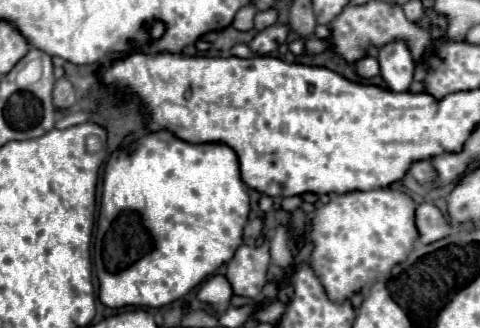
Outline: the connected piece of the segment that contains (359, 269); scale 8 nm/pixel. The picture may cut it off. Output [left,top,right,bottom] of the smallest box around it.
[308,188,418,302]

